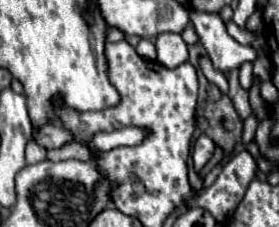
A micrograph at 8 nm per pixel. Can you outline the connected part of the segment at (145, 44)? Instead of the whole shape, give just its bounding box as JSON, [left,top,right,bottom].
[137,38,155,60]

